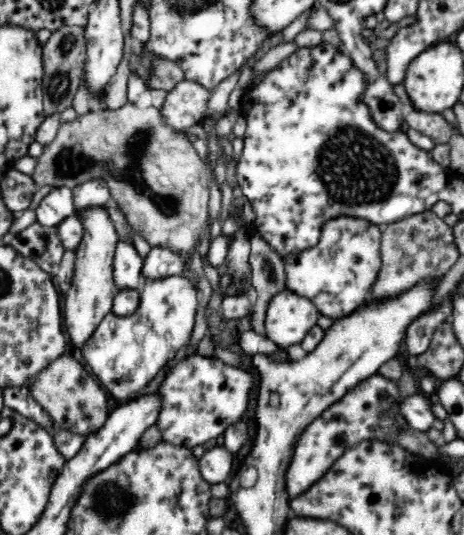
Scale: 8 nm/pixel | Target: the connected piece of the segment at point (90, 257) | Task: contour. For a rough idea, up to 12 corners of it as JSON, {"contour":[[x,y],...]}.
{"contour":[[108,206],[81,215],[62,309],[74,355],[112,315],[120,237]]}

